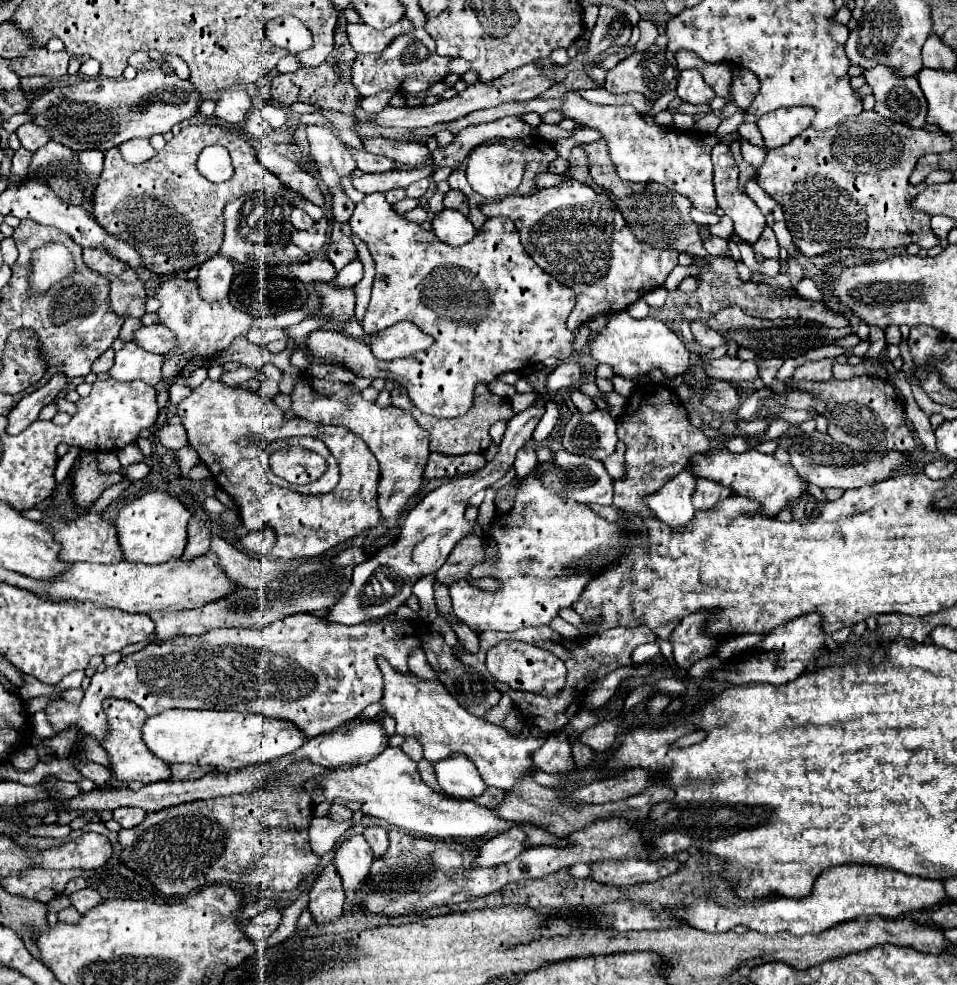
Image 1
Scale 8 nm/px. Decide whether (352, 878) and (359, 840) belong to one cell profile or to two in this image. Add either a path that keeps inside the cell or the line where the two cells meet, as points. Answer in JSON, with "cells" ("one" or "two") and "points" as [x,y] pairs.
{"cells":"one","points":[[351,856]]}

